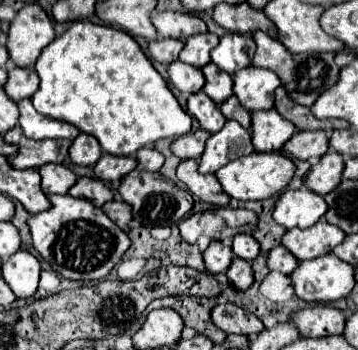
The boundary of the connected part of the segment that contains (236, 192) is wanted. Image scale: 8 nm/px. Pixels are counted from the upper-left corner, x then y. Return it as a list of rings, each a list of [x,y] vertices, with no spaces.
[[[253,151],[251,155],[239,157],[225,167],[221,167],[215,175],[219,183],[223,185],[223,191],[239,201],[263,201],[269,197],[279,195],[291,181],[295,173],[295,163],[285,155],[285,153],[257,153]]]

